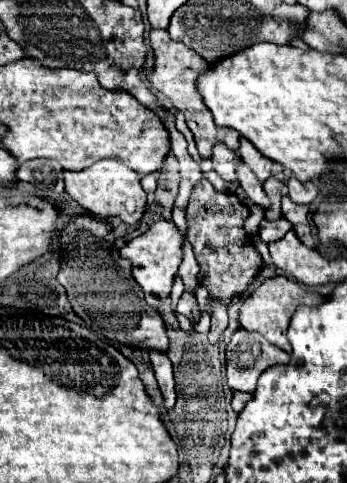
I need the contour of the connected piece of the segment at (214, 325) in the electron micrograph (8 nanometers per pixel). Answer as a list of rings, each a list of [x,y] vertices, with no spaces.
[[[209,299],[209,309],[211,309],[211,331],[209,331],[209,341],[219,343],[223,329],[227,327],[227,305],[219,299]]]

